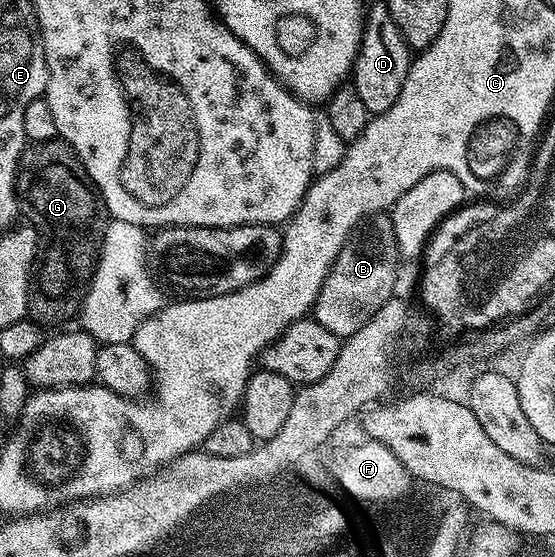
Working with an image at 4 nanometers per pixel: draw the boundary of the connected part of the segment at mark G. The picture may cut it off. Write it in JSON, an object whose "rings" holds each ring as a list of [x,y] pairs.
{"rings":[[[59,137],[50,141],[42,141],[41,143],[28,143],[24,152],[20,154],[20,165],[16,168],[16,197],[19,206],[22,208],[27,222],[36,231],[36,235],[40,239],[40,250],[38,252],[38,270],[33,274],[30,280],[30,298],[28,300],[28,315],[32,322],[41,325],[47,323],[64,323],[67,319],[75,320],[79,316],[80,309],[84,305],[84,298],[88,295],[88,287],[92,284],[92,273],[96,266],[98,252],[100,249],[100,240],[102,238],[102,222],[100,223],[100,211],[102,215],[102,200],[100,192],[96,190],[96,184],[92,182],[92,178],[86,173],[86,169],[82,165],[82,161],[76,155],[76,150],[66,142],[65,139]]]}

